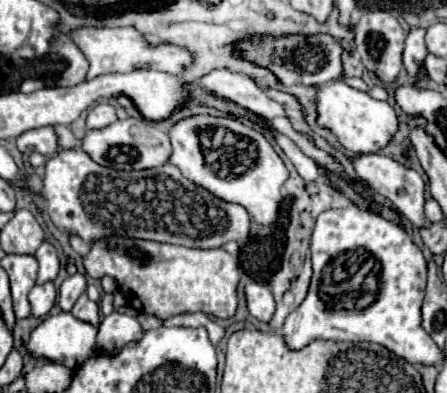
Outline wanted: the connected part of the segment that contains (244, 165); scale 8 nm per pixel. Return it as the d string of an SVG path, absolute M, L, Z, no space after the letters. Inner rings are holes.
M190 115L190 117L178 121L170 129L168 135L170 135L170 143L172 143L172 155L168 161L174 163L182 171L182 175L186 175L186 179L204 187L212 195L226 199L228 203L238 203L238 205L246 207L250 217L254 217L254 221L260 225L272 225L276 221L278 207L284 199L282 183L288 179L288 169L284 167L282 159L278 157L274 147L268 143L268 139L260 131L244 125L240 119L234 119L234 117ZM210 127L226 127L230 133L236 131L240 139L250 141L248 149L236 149L234 147L234 159L236 161L216 159L216 161L208 163L206 155L202 151L202 145L198 143L198 131L210 131Z

